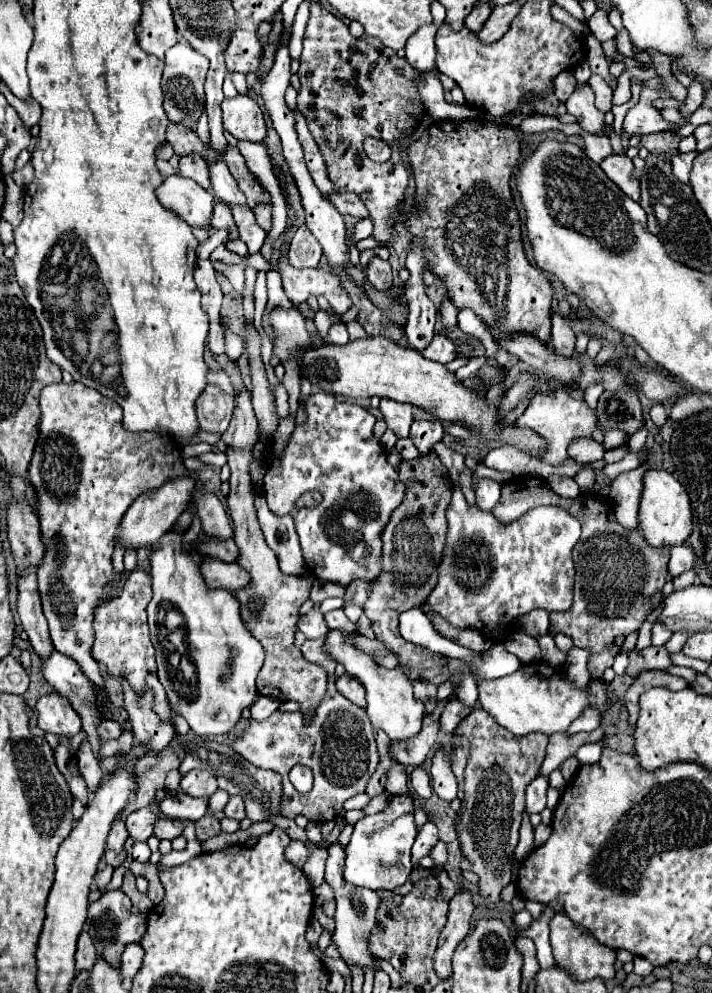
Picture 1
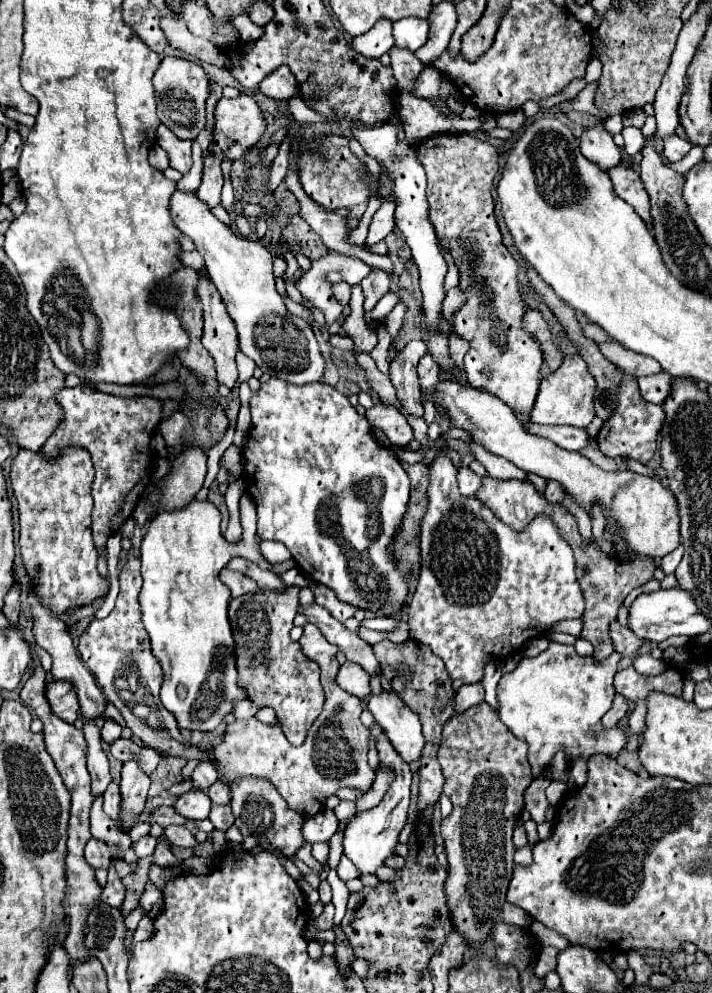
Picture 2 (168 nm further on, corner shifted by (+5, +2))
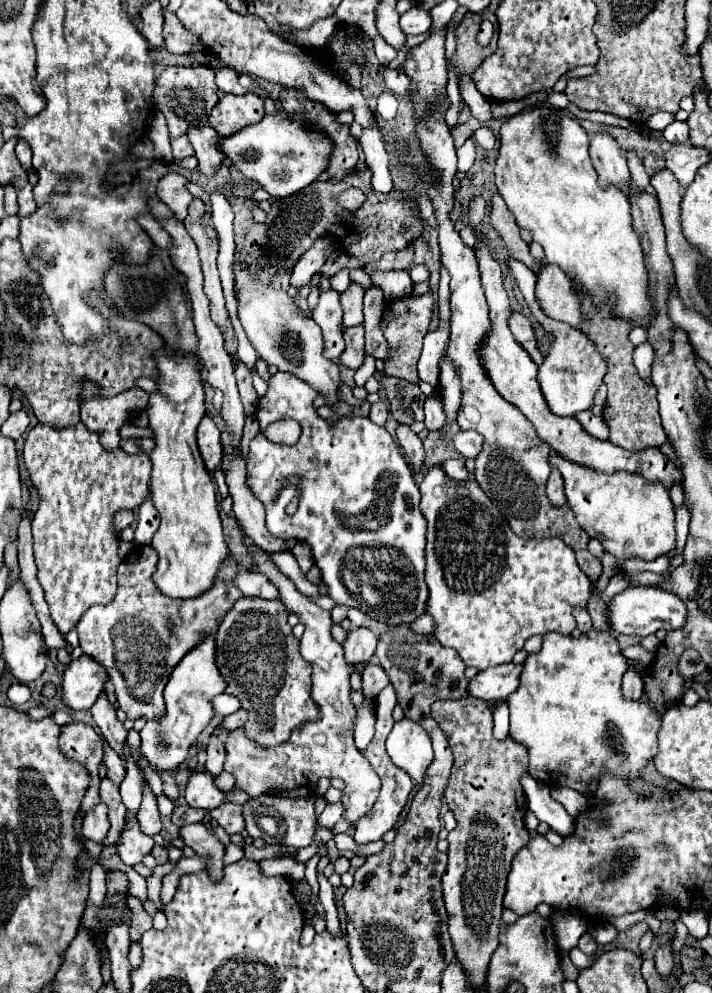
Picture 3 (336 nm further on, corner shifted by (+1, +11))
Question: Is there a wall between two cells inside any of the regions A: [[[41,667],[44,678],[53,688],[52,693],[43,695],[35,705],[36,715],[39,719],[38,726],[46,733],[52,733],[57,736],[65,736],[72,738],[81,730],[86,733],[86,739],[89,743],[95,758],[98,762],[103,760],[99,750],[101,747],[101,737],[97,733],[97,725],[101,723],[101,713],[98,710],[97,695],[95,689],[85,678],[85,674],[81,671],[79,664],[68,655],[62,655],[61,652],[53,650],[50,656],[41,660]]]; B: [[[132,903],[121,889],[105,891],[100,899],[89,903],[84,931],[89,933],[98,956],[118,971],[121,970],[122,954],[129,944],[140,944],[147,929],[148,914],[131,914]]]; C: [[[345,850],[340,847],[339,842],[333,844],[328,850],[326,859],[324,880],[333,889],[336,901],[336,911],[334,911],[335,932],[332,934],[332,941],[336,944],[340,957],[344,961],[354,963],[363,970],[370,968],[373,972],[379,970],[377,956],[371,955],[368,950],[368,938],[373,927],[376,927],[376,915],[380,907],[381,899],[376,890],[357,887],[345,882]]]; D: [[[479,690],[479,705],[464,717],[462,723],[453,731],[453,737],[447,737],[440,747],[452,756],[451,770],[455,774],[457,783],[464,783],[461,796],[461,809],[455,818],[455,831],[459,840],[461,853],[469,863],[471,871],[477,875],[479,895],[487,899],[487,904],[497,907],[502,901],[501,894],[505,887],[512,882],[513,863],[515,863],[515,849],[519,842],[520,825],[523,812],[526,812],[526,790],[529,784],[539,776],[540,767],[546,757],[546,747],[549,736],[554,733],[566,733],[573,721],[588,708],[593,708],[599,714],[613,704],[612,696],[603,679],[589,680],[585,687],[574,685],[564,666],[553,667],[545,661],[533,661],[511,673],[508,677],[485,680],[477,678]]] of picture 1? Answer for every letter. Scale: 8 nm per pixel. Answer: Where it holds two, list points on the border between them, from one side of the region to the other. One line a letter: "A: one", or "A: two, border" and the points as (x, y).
A: two, border (53, 690), (60, 693), (70, 703), (72, 709), (80, 718), (82, 729)
B: one
C: one
D: two, border (477, 706), (482, 707), (501, 726), (516, 735), (538, 731), (548, 736)

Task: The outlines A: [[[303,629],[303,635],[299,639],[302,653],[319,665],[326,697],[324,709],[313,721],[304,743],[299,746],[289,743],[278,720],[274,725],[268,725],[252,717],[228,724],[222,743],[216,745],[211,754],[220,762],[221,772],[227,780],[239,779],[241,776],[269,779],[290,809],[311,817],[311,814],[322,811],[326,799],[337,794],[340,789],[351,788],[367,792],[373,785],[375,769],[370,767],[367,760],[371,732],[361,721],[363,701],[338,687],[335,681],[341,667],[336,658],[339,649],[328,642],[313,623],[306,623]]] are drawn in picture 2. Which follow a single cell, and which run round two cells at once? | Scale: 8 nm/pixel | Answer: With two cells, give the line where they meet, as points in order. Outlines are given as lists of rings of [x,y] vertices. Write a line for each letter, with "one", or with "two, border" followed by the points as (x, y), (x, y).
A: one

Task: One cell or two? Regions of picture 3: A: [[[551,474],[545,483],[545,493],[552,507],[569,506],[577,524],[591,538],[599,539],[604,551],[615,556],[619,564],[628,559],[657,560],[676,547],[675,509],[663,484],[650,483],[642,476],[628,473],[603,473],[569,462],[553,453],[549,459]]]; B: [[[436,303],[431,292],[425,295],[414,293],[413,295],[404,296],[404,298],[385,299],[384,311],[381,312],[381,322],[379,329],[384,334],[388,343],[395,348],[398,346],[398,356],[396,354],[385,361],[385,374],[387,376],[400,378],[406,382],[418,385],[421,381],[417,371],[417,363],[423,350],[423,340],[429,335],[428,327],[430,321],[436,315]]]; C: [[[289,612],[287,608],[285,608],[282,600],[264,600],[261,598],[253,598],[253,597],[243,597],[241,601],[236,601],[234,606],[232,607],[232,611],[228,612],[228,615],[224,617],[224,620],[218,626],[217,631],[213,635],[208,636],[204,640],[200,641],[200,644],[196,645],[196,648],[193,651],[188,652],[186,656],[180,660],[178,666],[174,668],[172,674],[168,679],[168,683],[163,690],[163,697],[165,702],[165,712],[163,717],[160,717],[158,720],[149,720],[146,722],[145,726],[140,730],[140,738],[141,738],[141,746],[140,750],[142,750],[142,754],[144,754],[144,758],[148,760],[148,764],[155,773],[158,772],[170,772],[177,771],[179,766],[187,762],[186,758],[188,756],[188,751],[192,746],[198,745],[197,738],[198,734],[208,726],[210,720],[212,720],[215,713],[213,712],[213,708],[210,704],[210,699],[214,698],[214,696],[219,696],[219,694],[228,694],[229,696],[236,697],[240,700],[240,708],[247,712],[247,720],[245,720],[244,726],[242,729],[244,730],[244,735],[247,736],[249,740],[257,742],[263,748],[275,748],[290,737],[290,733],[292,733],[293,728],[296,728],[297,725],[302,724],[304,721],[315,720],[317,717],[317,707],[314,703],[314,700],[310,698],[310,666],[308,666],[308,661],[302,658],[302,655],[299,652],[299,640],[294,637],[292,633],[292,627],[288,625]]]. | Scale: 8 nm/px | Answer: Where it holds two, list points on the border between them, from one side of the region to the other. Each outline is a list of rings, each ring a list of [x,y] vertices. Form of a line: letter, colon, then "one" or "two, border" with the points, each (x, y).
A: two, border (551, 469), (555, 467), (561, 475), (564, 484), (565, 502), (567, 504)
B: one
C: two, border (214, 634), (214, 660), (216, 669), (225, 683), (223, 692)

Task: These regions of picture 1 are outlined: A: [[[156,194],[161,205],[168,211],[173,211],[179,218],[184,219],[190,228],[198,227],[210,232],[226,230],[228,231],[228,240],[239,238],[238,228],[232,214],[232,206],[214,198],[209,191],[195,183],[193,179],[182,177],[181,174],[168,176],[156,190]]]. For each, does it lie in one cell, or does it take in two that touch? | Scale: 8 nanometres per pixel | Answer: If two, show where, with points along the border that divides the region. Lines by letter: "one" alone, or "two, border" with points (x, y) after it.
A: two, border (214, 198), (210, 220), (210, 225), (214, 229)

